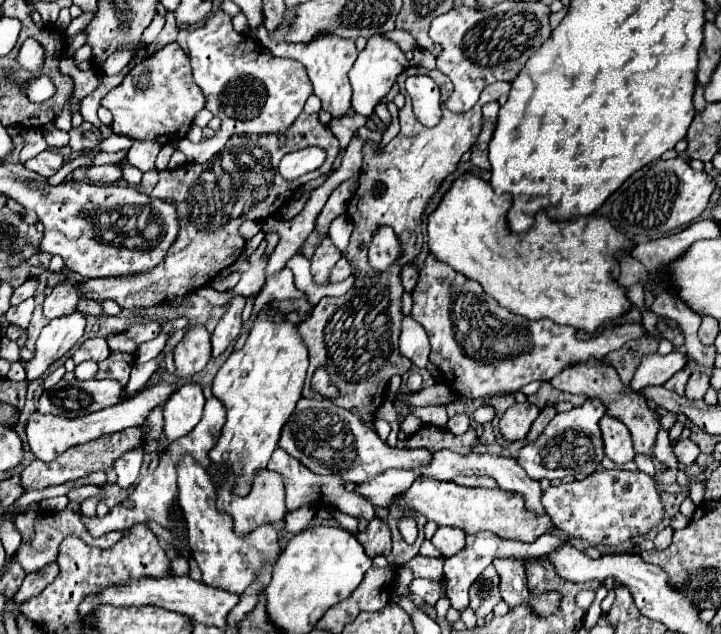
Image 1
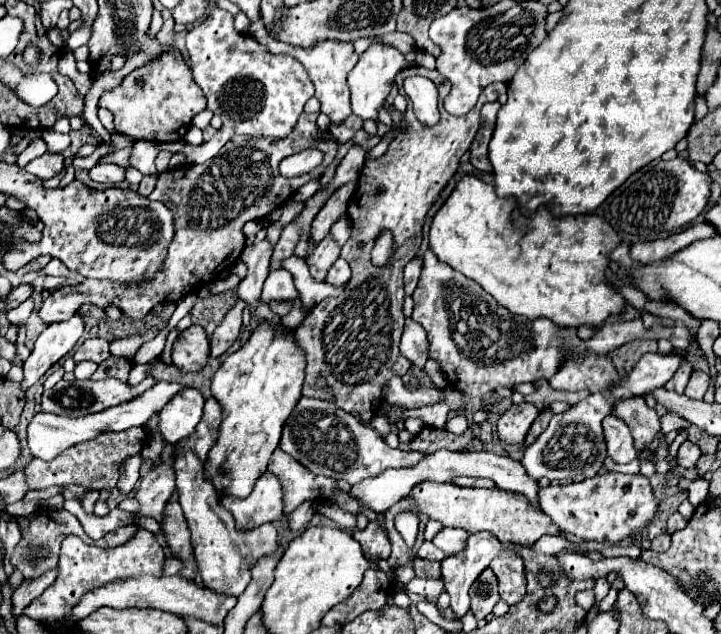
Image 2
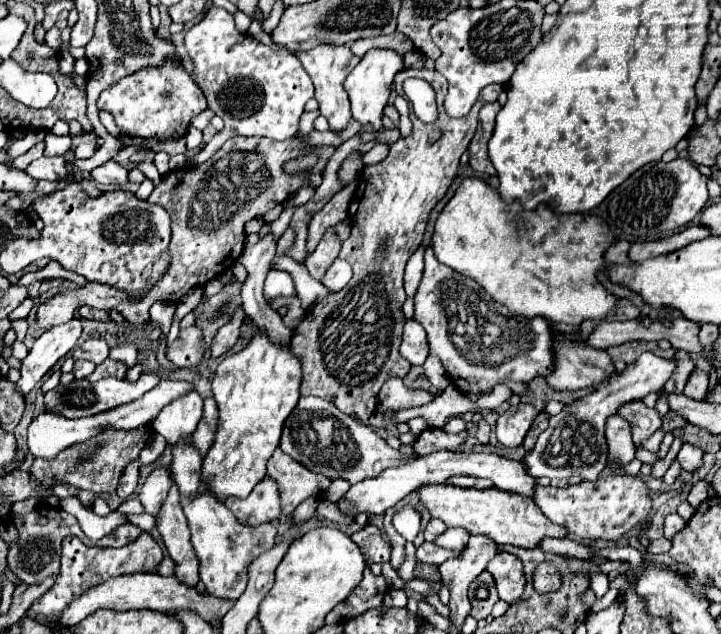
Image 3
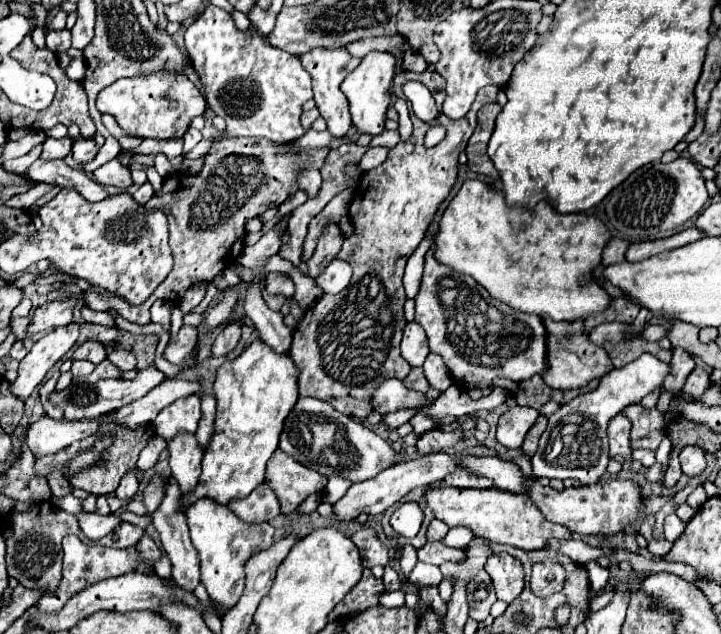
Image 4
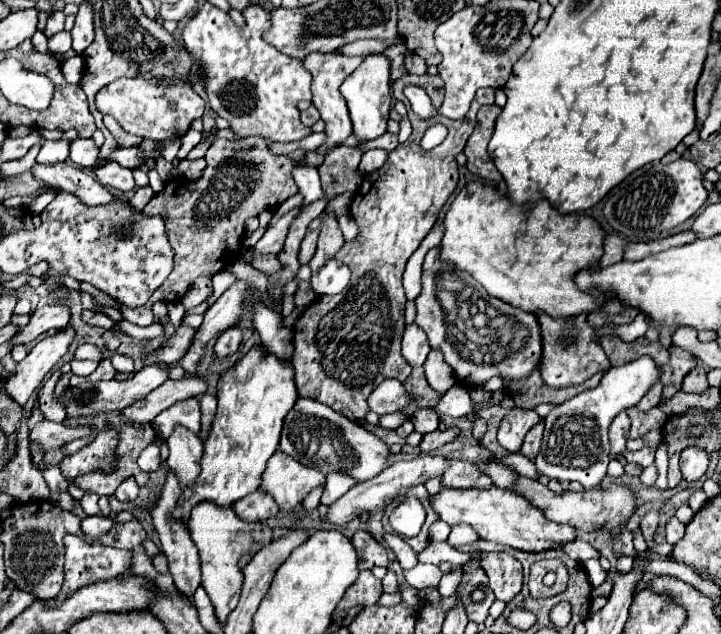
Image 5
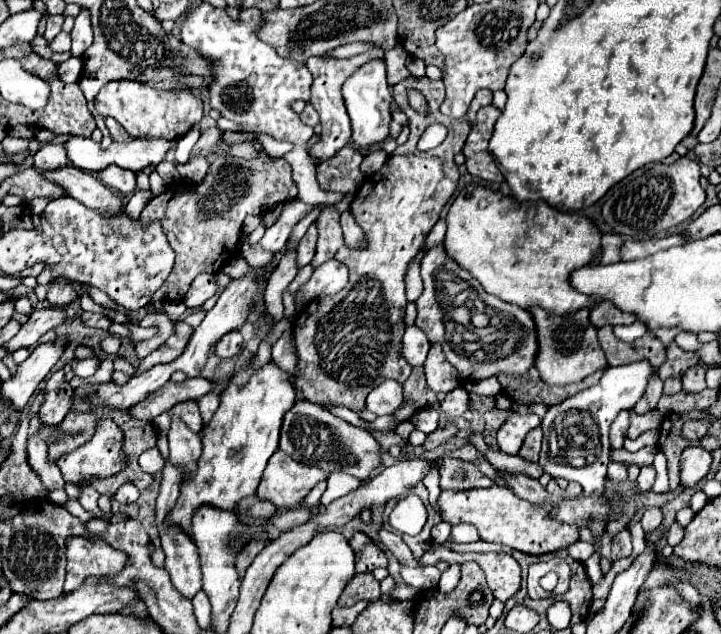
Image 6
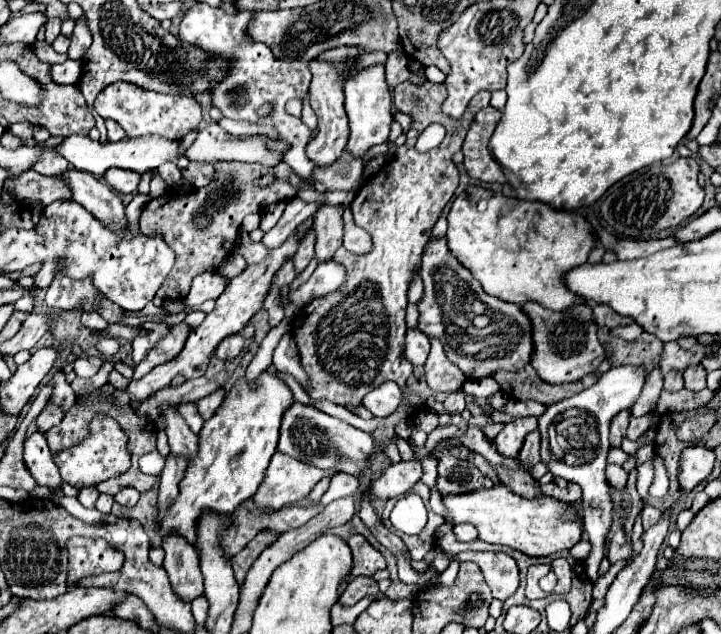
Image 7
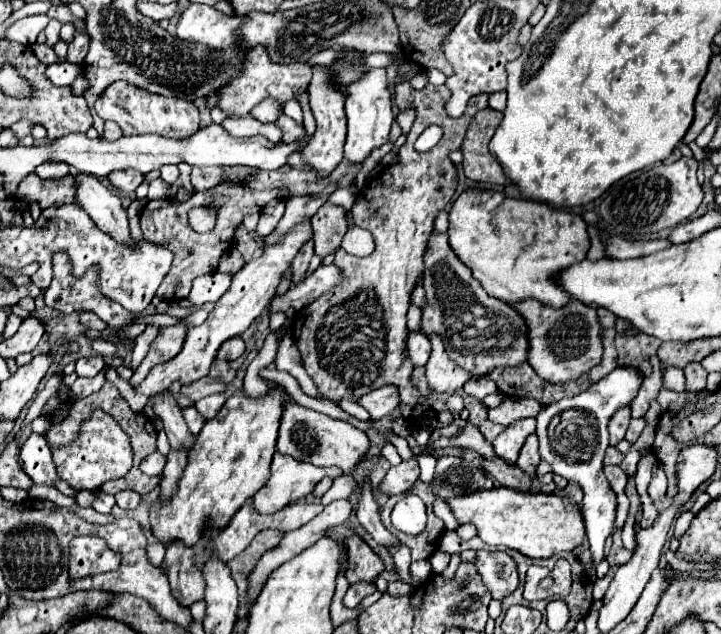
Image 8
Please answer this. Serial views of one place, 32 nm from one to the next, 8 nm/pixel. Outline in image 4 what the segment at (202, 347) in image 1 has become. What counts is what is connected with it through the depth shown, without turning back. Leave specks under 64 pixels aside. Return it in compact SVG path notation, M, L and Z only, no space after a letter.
M182 326L178 334L170 338L164 350L164 358L170 360L172 364L184 366L184 362L190 358L192 350L196 348L196 342L198 342L198 330L194 326Z

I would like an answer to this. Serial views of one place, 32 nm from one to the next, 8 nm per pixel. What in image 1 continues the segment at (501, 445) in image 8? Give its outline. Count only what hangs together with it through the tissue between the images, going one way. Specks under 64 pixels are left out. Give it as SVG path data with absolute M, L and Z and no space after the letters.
M522 402L522 404L514 404L510 406L504 416L498 422L500 434L506 442L516 442L516 440L524 440L532 422L538 418L540 408L530 404L530 402Z

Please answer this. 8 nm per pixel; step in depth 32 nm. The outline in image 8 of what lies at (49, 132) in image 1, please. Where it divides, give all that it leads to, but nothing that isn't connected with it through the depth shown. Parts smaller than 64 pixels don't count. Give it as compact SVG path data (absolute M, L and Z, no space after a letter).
M46 162L44 166L36 168L36 174L42 180L60 180L60 178L64 178L64 176L70 174L70 166L56 164L56 162Z

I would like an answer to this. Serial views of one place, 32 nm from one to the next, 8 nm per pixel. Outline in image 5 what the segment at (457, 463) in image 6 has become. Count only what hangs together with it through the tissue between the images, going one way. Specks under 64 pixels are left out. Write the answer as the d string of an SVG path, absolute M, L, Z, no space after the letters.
M450 460L446 474L442 474L444 488L490 488L492 480L482 474L472 462Z

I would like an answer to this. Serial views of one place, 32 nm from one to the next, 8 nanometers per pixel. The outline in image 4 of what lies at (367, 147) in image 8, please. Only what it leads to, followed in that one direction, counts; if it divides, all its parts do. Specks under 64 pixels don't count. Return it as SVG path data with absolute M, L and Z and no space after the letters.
M370 52L362 58L360 66L346 76L342 82L342 92L348 98L350 104L350 114L352 114L352 124L356 126L358 134L370 134L378 136L384 132L384 122L386 122L386 110L390 106L390 86L394 78L394 66L396 58L388 52Z

